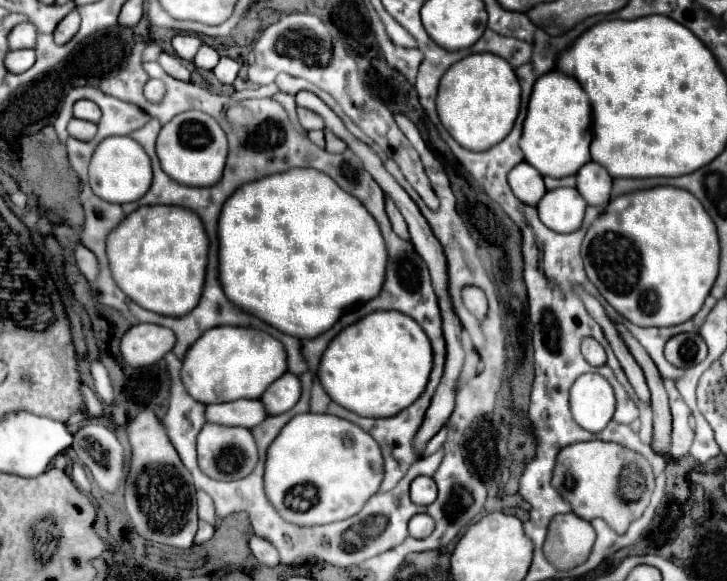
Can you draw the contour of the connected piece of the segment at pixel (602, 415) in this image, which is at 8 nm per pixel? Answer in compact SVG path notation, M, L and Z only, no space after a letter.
M582 374L570 390L574 420L588 432L600 432L612 420L616 398L610 382L600 374Z

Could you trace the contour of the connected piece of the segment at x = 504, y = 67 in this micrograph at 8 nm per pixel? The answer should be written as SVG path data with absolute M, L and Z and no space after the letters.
M470 54L450 66L438 88L438 116L452 138L474 152L488 150L502 142L518 116L522 88L514 68L496 54Z

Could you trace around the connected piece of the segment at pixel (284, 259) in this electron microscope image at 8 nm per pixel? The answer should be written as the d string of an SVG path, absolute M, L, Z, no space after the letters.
M292 168L238 188L222 208L218 240L226 296L240 310L296 338L320 336L336 324L344 308L376 298L384 286L388 250L378 222L358 198L314 168Z

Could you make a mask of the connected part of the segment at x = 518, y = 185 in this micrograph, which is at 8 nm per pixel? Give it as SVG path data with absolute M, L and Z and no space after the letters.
M522 162L522 164L518 164L510 170L508 182L510 182L510 188L512 188L514 196L524 204L536 206L542 200L542 196L546 194L542 174L526 162Z

